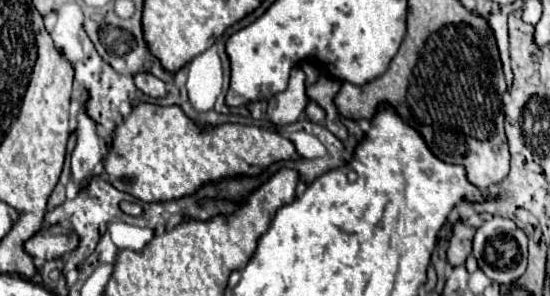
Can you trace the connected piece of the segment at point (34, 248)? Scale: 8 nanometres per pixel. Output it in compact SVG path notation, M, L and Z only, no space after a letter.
M35 233L29 241L25 241L25 251L39 261L57 259L77 247L77 237L69 241L65 235L47 235L47 233Z

